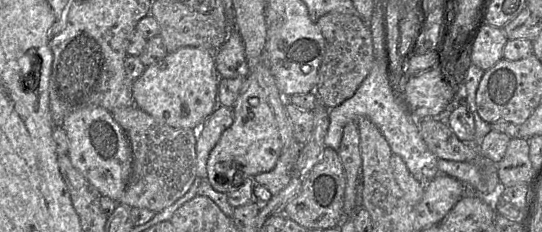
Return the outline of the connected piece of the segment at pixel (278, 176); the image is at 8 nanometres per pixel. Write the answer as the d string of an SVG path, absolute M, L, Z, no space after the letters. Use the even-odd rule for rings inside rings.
M292 140L289 147L284 147L278 157L278 160L272 170L253 176L253 187L254 184L259 184L267 189L270 193L270 198L264 200L255 196L252 192L252 203L259 210L266 206L269 200L284 189L291 179L293 167L300 154L301 145L296 141Z

